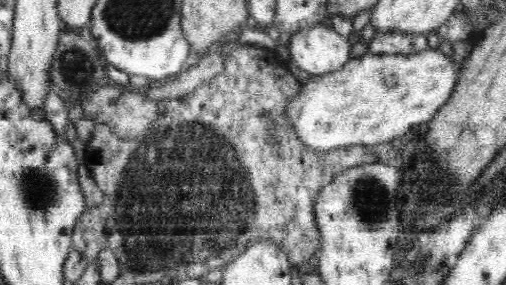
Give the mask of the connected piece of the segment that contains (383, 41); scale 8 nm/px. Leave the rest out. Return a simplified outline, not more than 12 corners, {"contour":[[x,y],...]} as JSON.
{"contour":[[378,32],[369,45],[374,55],[418,55],[426,35]]}

